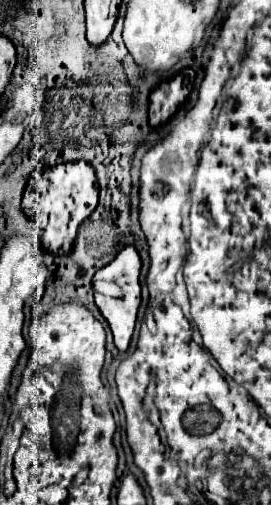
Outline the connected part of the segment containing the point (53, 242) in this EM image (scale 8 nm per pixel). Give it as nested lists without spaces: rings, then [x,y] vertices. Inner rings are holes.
[[[79,161],[79,163],[59,163],[55,167],[35,171],[31,175],[31,191],[33,191],[31,217],[35,217],[41,225],[43,247],[53,255],[71,253],[73,239],[79,225],[97,207],[99,183],[97,183],[93,167],[89,167],[89,163]]]

